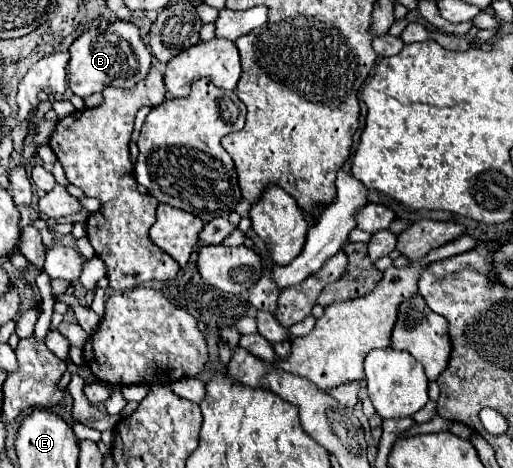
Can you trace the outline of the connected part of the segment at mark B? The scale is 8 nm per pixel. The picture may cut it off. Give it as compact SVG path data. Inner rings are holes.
M120 20L110 24L104 32L88 30L74 40L74 44L70 46L68 86L80 98L102 92L106 86L132 88L148 76L150 66L152 66L152 54L144 46L138 28L132 22Z

